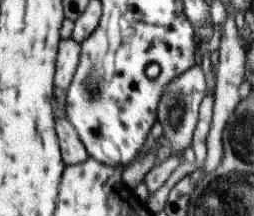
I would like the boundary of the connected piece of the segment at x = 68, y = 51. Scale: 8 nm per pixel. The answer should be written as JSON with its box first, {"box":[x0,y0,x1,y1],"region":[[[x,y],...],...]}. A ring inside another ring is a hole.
{"box":[53,38,79,90],"region":[[[70,38],[58,41],[54,59],[53,85],[62,90],[69,87],[78,64],[79,44]]]}

